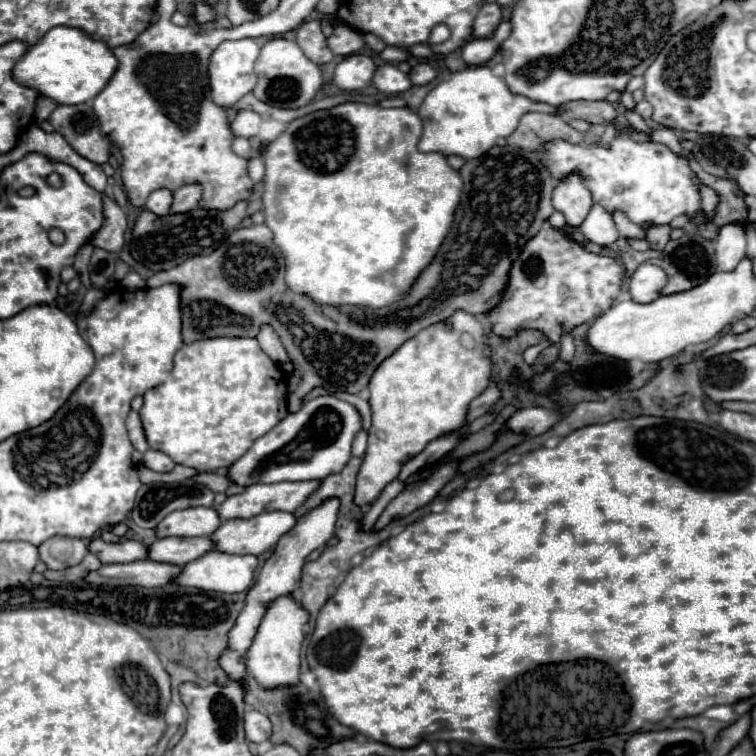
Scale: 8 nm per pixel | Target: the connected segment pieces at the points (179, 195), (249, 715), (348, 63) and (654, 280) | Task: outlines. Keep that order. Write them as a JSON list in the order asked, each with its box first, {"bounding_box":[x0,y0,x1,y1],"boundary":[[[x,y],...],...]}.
[{"bounding_box":[170,184,202,214],"boundary":[[[190,184],[190,186],[182,186],[174,192],[174,202],[170,206],[172,214],[186,214],[190,210],[194,210],[198,206],[198,200],[202,196],[202,188],[200,184]]]},{"bounding_box":[244,710,270,742],"boundary":[[[258,710],[244,712],[244,732],[250,742],[266,742],[270,738],[270,720]]]},{"bounding_box":[334,54,376,90],"boundary":[[[352,54],[338,62],[334,72],[334,84],[342,90],[360,90],[364,88],[376,70],[376,64],[366,54]]]},{"bounding_box":[630,262,668,304],"boundary":[[[644,262],[642,266],[636,268],[636,272],[630,278],[632,300],[640,304],[654,302],[660,296],[662,288],[666,286],[666,280],[668,280],[666,272],[660,266]]]}]

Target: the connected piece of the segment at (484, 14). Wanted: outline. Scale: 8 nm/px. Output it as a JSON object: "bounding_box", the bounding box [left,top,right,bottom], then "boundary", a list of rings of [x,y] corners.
{"bounding_box":[472,4,502,38],"boundary":[[[484,4],[480,8],[480,14],[476,16],[476,20],[472,24],[472,36],[476,36],[476,38],[490,36],[496,30],[500,20],[502,20],[500,6],[498,4]]]}

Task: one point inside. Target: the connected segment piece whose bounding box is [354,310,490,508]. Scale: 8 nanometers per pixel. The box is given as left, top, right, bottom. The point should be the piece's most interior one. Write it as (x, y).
(422, 391)

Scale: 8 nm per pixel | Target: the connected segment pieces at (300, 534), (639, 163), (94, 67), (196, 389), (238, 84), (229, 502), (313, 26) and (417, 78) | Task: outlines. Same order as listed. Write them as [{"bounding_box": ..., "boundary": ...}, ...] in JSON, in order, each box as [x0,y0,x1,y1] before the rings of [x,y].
[{"bounding_box":[220,498,340,680],"boundary":[[[330,498],[330,500],[324,500],[320,506],[308,510],[302,518],[296,520],[294,528],[290,532],[286,532],[286,536],[282,536],[274,548],[274,554],[270,556],[270,560],[266,560],[260,576],[258,576],[258,582],[256,586],[248,592],[246,596],[246,608],[242,610],[242,614],[238,616],[236,620],[236,626],[230,630],[230,650],[226,650],[220,658],[220,666],[228,672],[230,678],[234,680],[240,680],[244,674],[246,674],[246,662],[244,662],[244,654],[246,654],[246,648],[250,646],[250,640],[264,616],[264,606],[266,602],[282,596],[282,594],[292,594],[294,592],[294,584],[296,580],[300,578],[300,570],[304,566],[304,560],[306,556],[312,552],[312,550],[318,550],[318,548],[324,548],[326,542],[334,536],[334,524],[336,524],[336,518],[338,518],[338,510],[340,510],[340,500],[338,498]]]},{"bounding_box":[544,132,718,226],"boundary":[[[624,132],[616,134],[610,148],[582,148],[580,144],[574,146],[564,140],[554,140],[544,146],[544,154],[552,160],[550,172],[554,178],[562,178],[578,168],[586,188],[590,188],[594,196],[594,202],[604,206],[608,212],[622,210],[640,226],[670,224],[680,214],[694,216],[698,208],[702,208],[706,220],[710,220],[714,206],[718,204],[716,192],[698,182],[686,158],[674,156],[668,146],[658,142],[634,142]]]},{"bounding_box":[14,26,118,104],"boundary":[[[58,26],[46,32],[46,36],[28,48],[22,60],[14,66],[14,78],[20,84],[36,88],[40,94],[56,100],[58,104],[82,104],[98,96],[116,72],[118,60],[102,40],[90,38],[80,28]]]},{"bounding_box":[140,338,286,472],"boundary":[[[218,338],[184,344],[174,356],[170,378],[146,392],[144,406],[140,408],[142,428],[150,448],[166,452],[176,464],[198,472],[228,468],[256,438],[268,434],[286,414],[286,376],[252,338]]]},{"bounding_box":[208,38,260,108],"boundary":[[[242,38],[234,42],[222,42],[214,54],[210,56],[208,78],[212,88],[212,100],[222,108],[232,108],[242,96],[252,92],[254,84],[258,82],[258,74],[254,72],[254,62],[258,60],[260,46],[252,38]]]},{"bounding_box":[216,480,318,520],"boundary":[[[316,480],[310,482],[278,482],[278,484],[254,484],[244,492],[228,496],[222,504],[216,506],[216,512],[222,520],[250,518],[262,512],[294,512],[314,490],[318,488]]]},{"bounding_box":[296,20,334,64],"boundary":[[[316,20],[304,22],[298,30],[296,30],[296,42],[298,46],[304,50],[304,54],[314,60],[316,64],[326,64],[334,58],[334,54],[330,52],[330,48],[326,46],[326,36],[320,30],[320,24]]]},{"bounding_box":[410,64,436,84],"boundary":[[[416,64],[410,70],[412,84],[428,84],[430,80],[434,80],[434,76],[436,76],[436,70],[430,64]]]}]

